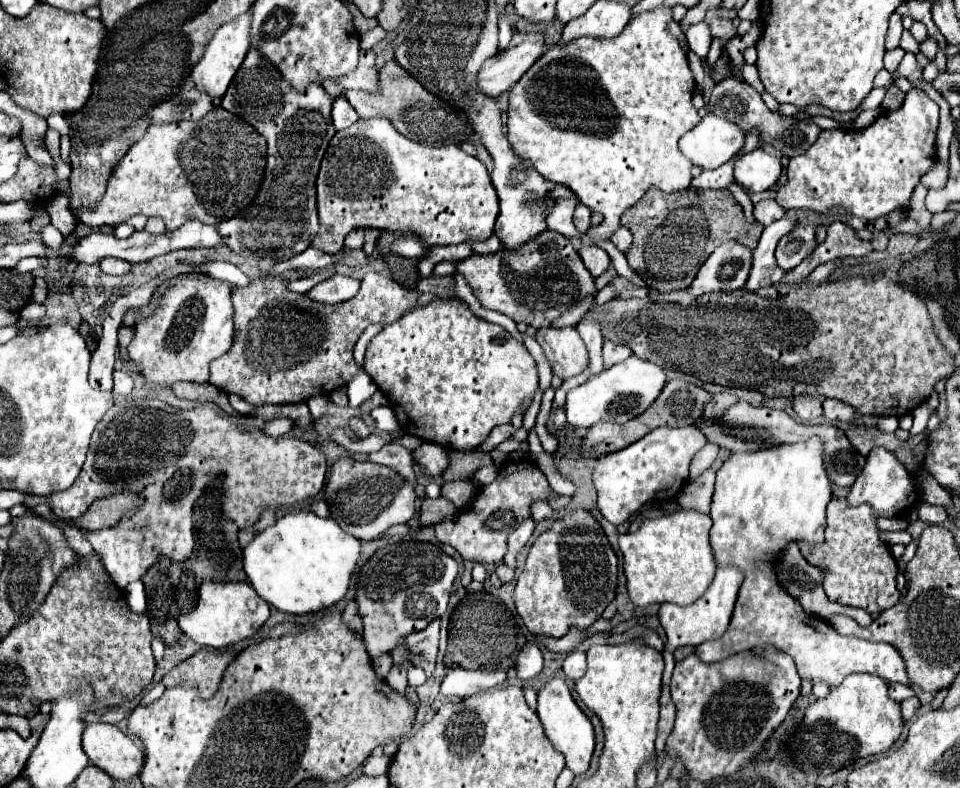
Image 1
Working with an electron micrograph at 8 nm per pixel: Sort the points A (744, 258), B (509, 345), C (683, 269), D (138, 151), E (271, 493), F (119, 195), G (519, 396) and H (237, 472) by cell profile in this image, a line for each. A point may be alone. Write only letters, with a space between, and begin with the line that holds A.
A
B G
C
D F
E H

